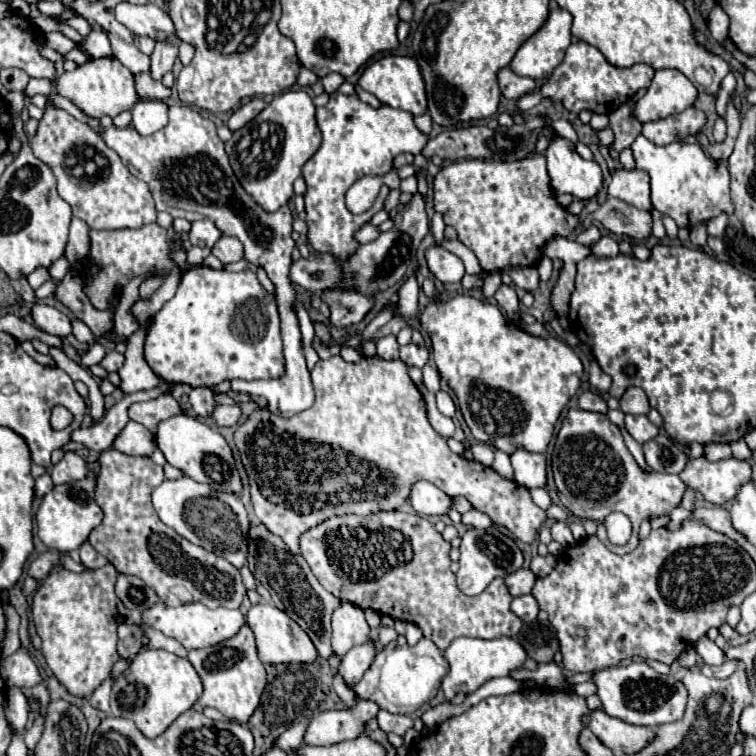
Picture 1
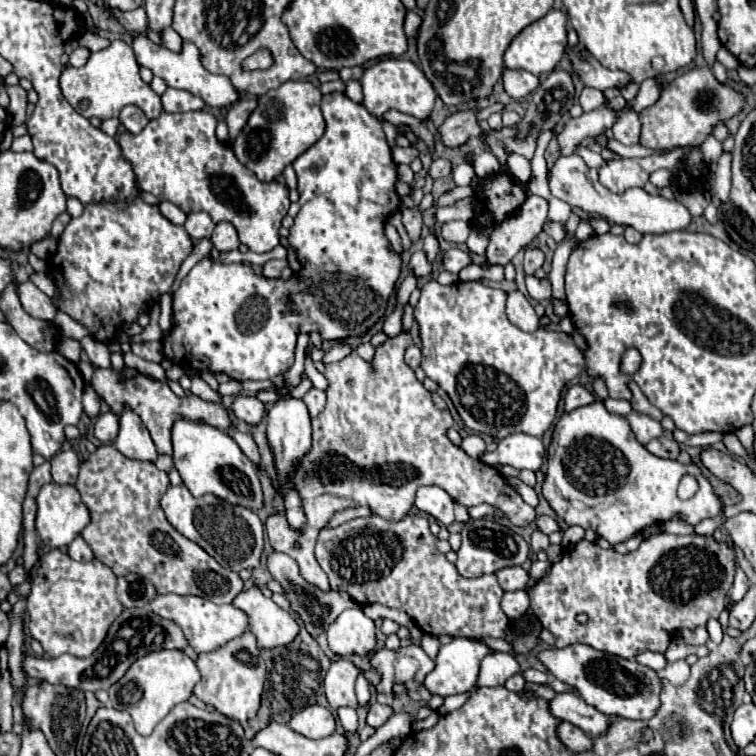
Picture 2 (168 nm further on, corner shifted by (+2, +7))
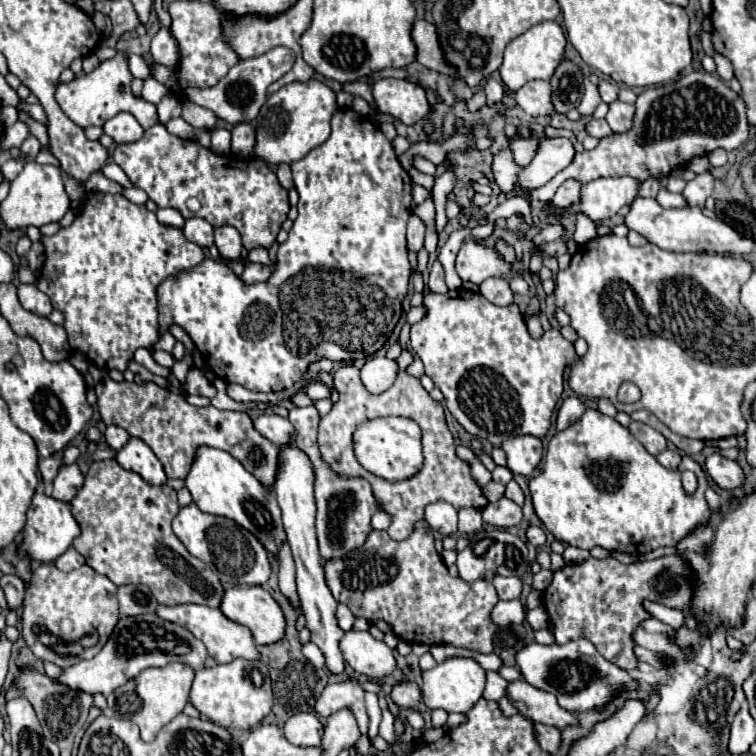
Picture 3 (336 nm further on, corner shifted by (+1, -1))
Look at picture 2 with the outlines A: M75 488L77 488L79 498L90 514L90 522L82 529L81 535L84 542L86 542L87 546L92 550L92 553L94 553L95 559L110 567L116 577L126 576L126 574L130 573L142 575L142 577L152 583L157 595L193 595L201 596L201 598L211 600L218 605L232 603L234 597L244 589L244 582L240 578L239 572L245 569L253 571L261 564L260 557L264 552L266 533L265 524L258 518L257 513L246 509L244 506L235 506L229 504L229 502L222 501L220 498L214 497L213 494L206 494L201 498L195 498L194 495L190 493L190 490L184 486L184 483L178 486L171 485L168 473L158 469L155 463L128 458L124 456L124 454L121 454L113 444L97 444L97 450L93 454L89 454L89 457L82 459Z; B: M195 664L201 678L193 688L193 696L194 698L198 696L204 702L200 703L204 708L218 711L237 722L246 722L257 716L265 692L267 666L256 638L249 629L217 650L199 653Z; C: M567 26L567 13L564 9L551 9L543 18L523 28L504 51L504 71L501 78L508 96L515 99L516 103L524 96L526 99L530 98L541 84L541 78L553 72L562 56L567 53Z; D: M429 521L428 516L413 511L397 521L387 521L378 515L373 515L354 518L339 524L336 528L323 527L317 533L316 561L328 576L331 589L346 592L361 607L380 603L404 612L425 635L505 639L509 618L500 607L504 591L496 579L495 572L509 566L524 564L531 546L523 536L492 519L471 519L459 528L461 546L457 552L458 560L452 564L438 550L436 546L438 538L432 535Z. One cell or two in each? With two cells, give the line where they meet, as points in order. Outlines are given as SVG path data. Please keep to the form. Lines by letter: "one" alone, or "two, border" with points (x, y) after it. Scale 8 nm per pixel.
A: two, border (171, 485), (160, 499), (167, 521), (221, 565), (238, 573)
B: one
C: two, border (504, 69), (526, 69), (540, 78)
D: two, border (455, 564), (457, 571), (465, 577), (475, 577), (485, 573), (494, 574)

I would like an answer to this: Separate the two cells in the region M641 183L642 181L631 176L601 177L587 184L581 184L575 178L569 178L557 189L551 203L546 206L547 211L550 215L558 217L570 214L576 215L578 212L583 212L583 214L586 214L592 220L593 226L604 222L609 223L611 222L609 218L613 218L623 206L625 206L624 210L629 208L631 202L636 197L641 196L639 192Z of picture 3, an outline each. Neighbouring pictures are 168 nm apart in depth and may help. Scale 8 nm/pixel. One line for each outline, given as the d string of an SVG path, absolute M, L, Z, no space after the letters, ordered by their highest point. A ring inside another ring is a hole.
M631 176L601 177L584 184L579 203L572 204L570 208L557 208L551 203L547 204L547 211L554 216L576 215L583 212L592 220L593 226L599 223L611 222L621 208L629 208L636 197L641 196L642 181Z
M569 178L561 184L552 198L551 204L557 208L570 208L572 204L579 203L580 194L584 184Z

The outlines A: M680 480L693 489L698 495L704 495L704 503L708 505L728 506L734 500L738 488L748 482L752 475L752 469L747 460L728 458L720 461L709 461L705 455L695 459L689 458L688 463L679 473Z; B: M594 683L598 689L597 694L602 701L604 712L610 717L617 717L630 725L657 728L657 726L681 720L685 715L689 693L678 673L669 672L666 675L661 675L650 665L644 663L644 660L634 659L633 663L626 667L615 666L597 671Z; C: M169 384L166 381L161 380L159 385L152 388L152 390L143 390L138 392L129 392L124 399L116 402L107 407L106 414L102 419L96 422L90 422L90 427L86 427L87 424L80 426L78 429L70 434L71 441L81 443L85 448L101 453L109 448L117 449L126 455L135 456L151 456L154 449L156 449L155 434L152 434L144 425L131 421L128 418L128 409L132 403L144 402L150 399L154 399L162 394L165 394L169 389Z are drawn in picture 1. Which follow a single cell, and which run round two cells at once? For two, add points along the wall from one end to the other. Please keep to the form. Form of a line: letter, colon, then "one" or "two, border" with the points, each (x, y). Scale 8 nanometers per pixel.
A: one
B: one
C: two, border (130, 420), (117, 433), (110, 445), (111, 447)

